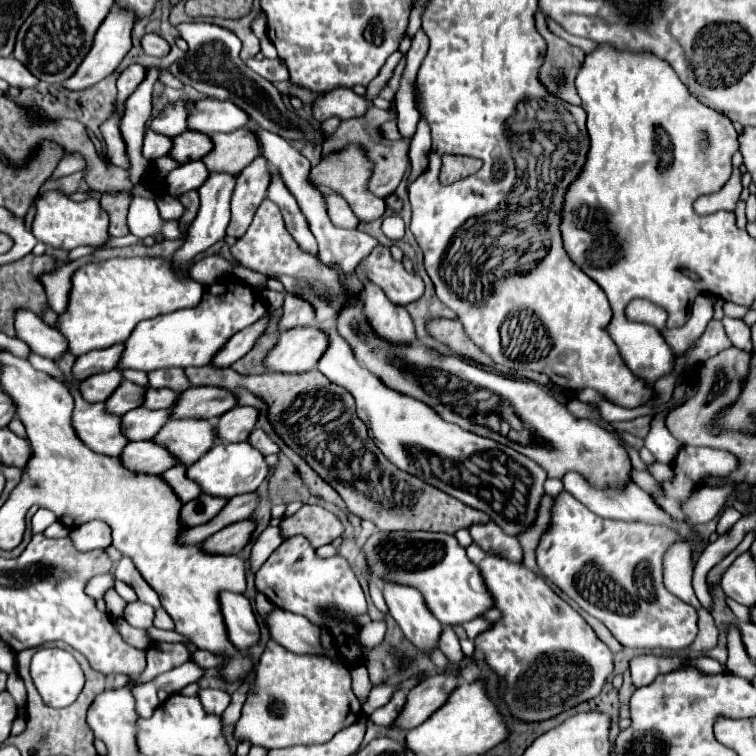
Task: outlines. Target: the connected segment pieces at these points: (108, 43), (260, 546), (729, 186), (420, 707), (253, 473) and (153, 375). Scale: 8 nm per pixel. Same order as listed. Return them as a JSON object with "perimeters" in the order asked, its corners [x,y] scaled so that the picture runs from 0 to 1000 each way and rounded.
{"perimeters":[[[[155,5],[147,11],[144,21],[136,26],[136,32],[131,34],[123,61],[115,69],[112,79],[104,85],[104,90],[99,93],[97,101],[91,101],[83,108],[83,116],[91,116],[97,122],[102,119],[115,119],[120,114],[126,114],[128,108],[134,108],[136,103],[142,103],[144,98],[152,95],[152,90],[160,85],[163,74],[171,69],[173,63],[173,40],[176,40],[176,16],[165,16],[163,11],[155,11]]],[[[356,696],[335,720],[335,728],[332,728],[332,751],[335,757],[340,757],[348,743],[372,722],[374,717],[374,706],[372,706],[372,698],[369,696]]],[[[972,222],[967,238],[951,254],[938,257],[938,259],[927,259],[919,267],[919,280],[925,280],[925,283],[940,283],[948,278],[972,280],[980,251],[983,251],[983,246],[980,246],[980,235],[978,235],[978,225]]],[[[575,892],[570,897],[562,897],[554,907],[549,907],[541,915],[538,931],[520,960],[544,966],[560,958],[573,942],[578,942],[594,926],[594,918],[604,907],[607,907],[604,892]]],[[[287,585],[274,601],[269,601],[258,614],[253,614],[247,624],[250,632],[266,640],[266,648],[271,653],[303,661],[313,653],[337,651],[353,632],[356,614],[351,611],[351,603],[345,603],[345,598],[335,593],[329,585]]],[[[213,487],[197,492],[197,511],[202,513],[229,513],[231,519],[245,519],[250,505],[245,503],[242,489],[237,487]]]]}

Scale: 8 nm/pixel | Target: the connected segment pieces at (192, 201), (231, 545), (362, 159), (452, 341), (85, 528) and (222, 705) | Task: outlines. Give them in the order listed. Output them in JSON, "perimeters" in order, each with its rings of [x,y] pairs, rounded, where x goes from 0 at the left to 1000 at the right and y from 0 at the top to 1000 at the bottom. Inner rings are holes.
{"perimeters":[[[[253,251],[253,254],[242,257],[242,259],[234,259],[234,265],[237,265],[237,267],[242,270],[242,275],[245,275],[242,286],[237,288],[237,304],[239,304],[242,315],[247,315],[247,302],[250,302],[250,296],[255,294],[258,283],[261,283],[261,275],[263,275],[263,259],[261,259],[261,251]]],[[[319,688],[298,696],[269,717],[269,725],[279,733],[316,733],[332,714],[340,698],[337,688]]],[[[462,190],[454,198],[446,198],[446,201],[427,206],[425,214],[417,222],[411,222],[414,243],[427,243],[427,246],[443,251],[446,257],[451,257],[478,294],[499,291],[509,280],[509,265],[499,262],[496,257],[488,254],[491,230],[493,230],[493,214],[485,209],[483,198],[478,193],[470,193],[470,190]]],[[[589,421],[570,423],[565,429],[565,437],[575,450],[591,455],[602,468],[607,468],[612,474],[620,474],[620,476],[628,476],[628,479],[634,479],[639,484],[652,487],[652,476],[615,442],[615,437],[612,437],[607,423],[589,423]]],[[[118,688],[91,704],[97,722],[104,730],[120,730],[126,725],[142,725],[147,720],[147,698],[134,688]]],[[[271,910],[263,915],[266,931],[274,942],[290,942],[295,944],[295,939],[303,934],[306,929],[306,918],[298,913],[282,913],[282,910]]]]}

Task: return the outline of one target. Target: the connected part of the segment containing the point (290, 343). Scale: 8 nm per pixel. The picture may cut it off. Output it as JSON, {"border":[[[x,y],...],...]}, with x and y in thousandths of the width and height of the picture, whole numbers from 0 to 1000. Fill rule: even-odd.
{"border":[[[396,431],[377,437],[366,452],[366,460],[356,466],[351,484],[356,489],[372,489],[380,495],[396,495],[417,487],[422,474],[435,460],[435,447],[422,431]]]}

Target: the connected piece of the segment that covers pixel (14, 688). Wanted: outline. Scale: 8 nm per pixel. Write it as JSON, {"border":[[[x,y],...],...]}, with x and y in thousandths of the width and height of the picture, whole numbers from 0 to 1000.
{"border":[[[22,889],[12,892],[12,899],[9,899],[9,913],[12,913],[12,918],[17,921],[17,926],[20,926],[25,934],[33,934],[36,915],[33,915],[33,905],[30,905],[30,899],[22,894]]]}

